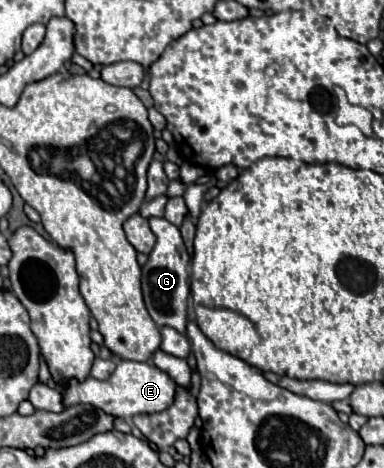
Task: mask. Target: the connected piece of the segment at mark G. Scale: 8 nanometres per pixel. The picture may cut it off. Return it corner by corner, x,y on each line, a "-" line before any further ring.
150,218
150,228
156,236
156,246
148,254
148,262
142,266
142,292
144,292
144,304
156,322
156,326
170,326
178,332
186,332
188,322
188,264
190,256
184,248
180,230
170,224
166,218

